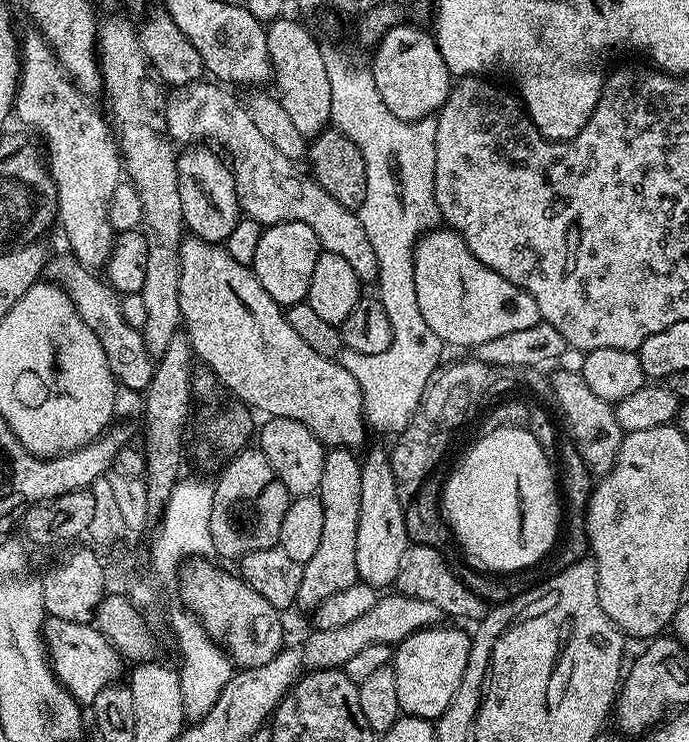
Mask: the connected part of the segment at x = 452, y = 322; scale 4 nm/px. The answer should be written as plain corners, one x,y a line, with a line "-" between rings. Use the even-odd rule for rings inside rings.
447,226
425,232
416,244
412,261
422,318
445,345
475,349
482,342
490,342
490,338
502,338
541,323
538,302
526,290
478,262
470,246

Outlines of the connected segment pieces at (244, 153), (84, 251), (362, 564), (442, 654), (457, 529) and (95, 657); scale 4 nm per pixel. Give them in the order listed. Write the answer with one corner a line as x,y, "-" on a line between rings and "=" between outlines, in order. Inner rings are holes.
197,82
189,84
176,96
176,108
167,109
164,127
171,139
180,146
192,146
203,142
217,149
228,151
232,177
241,213
249,220
257,220
261,226
282,222
306,222
314,234
318,234
323,251
338,254
350,262
354,274
362,282
375,281
380,274
378,258
366,230
362,230
359,215
353,209
342,206
318,182
299,172
297,161
286,158
250,122
250,114
243,103
235,100
219,83
-
217,144
217,145
216,145
-
220,147
220,148
219,148
-
232,159
232,160
231,160
=
31,34
19,41
20,83
16,86
15,119
20,119
28,128
33,128
44,139
43,151
46,153
48,174
56,184
56,210
59,227
64,227
68,239
67,251
82,266
100,270
108,263
112,252
114,233
108,221
108,203
114,190
122,182
122,161
116,137
109,123
92,109
85,93
76,89
72,79
65,74
64,68
52,53
52,47
43,36
=
387,447
372,448
363,457
362,510
358,510
358,546
356,547
356,574
363,583
374,589
395,585
402,558
410,546
404,521
404,505
398,502
398,486
394,482
392,458
=
444,627
423,628
395,645
390,667
394,670
394,678
398,678
398,702
403,715
435,722
450,706
454,694
458,694
458,686
462,686
472,637
460,628
=
506,427
493,432
485,432
468,453
460,460
460,465
452,472
452,477
442,484
442,511
446,517
447,523
452,529
455,543
460,543
478,563
484,568
489,568
492,572
520,572
523,568
528,568
531,564
536,564
552,547
555,549
556,535
562,532
562,496
558,491
558,476
554,471
553,461
550,456
544,452
542,446
538,444
538,439
530,434
527,427
=
45,619
44,646
53,672
63,682
67,692
82,706
91,705
92,699
102,689
119,681
120,671
126,667
114,645
92,624

